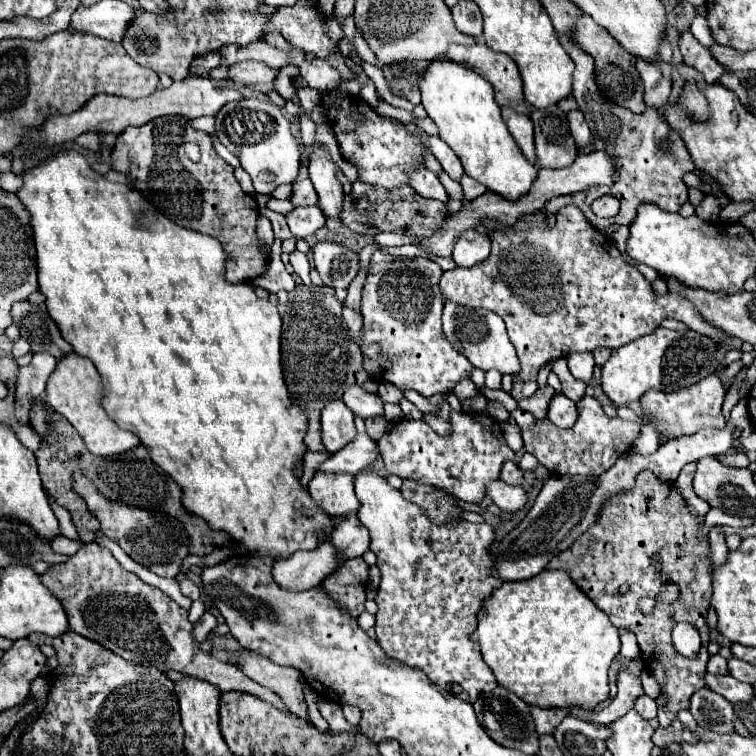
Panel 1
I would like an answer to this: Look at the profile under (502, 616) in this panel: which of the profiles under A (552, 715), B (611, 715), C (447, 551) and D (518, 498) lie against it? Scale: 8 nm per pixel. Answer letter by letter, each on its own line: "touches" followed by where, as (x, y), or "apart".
A: touches (548, 708)
B: touches (581, 708)
C: touches (478, 642)
D: apart

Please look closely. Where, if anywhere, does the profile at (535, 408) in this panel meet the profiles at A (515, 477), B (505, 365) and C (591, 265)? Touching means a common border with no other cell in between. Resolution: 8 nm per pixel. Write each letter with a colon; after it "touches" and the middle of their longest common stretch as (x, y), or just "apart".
A: apart
B: apart
C: touches (530, 396)

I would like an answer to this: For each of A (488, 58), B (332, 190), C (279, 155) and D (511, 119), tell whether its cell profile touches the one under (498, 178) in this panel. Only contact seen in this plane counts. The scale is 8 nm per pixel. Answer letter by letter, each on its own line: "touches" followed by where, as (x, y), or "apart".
A: touches (479, 74)
B: apart
C: apart
D: touches (514, 138)

